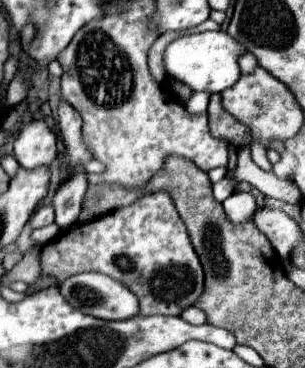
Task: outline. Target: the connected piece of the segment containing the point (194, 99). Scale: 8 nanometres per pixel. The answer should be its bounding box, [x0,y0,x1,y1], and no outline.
[187,94,209,114]

